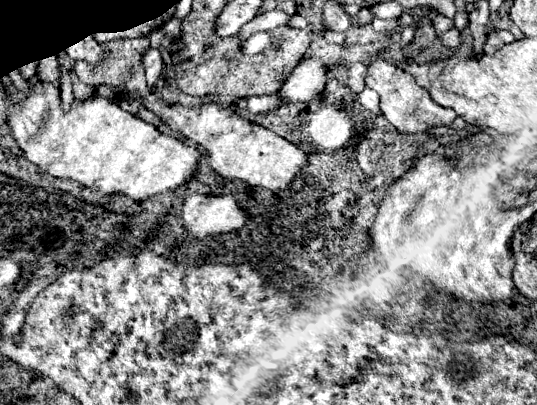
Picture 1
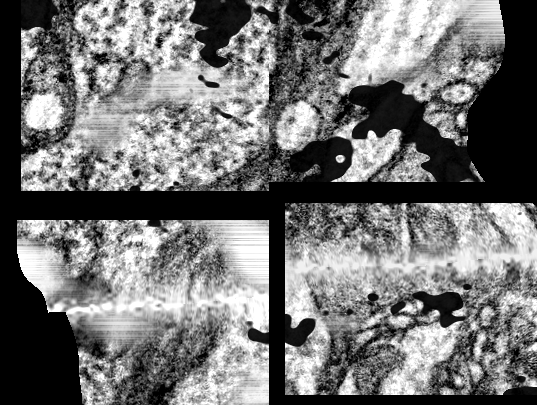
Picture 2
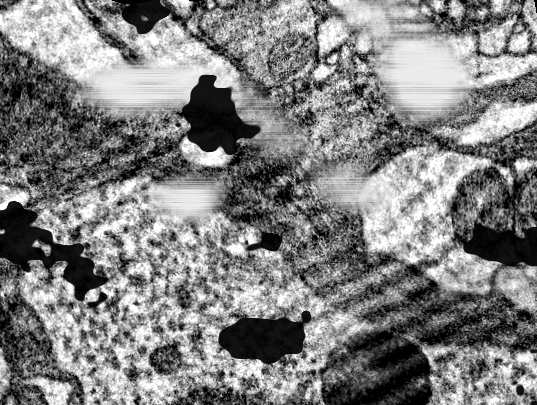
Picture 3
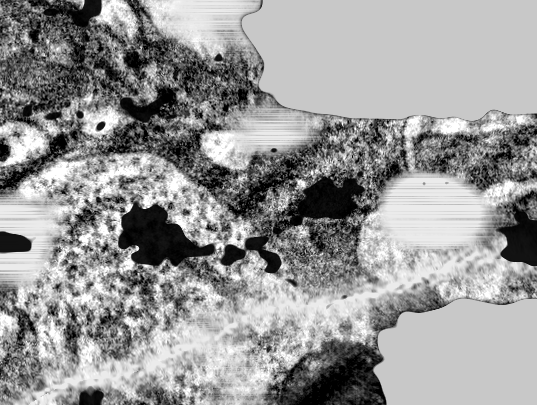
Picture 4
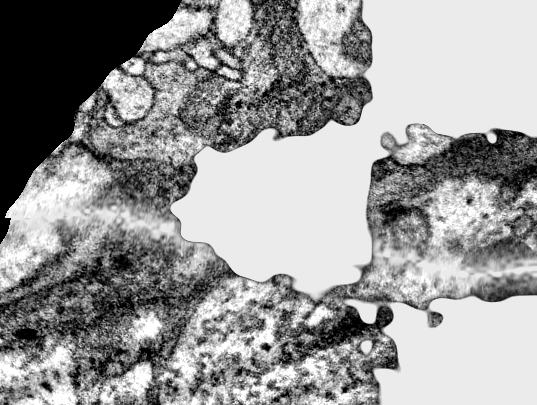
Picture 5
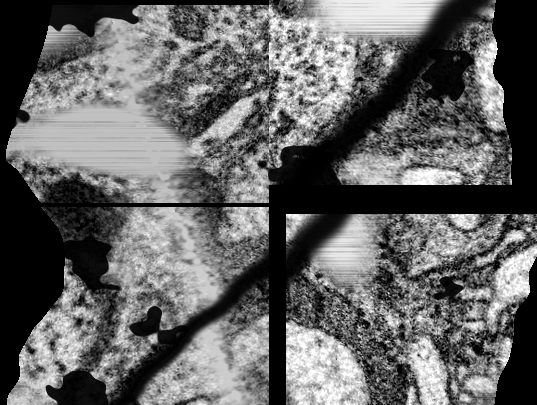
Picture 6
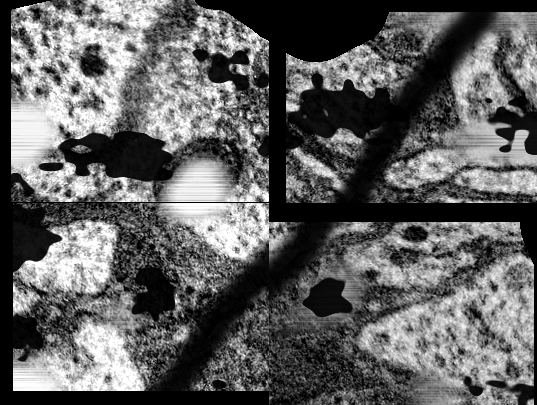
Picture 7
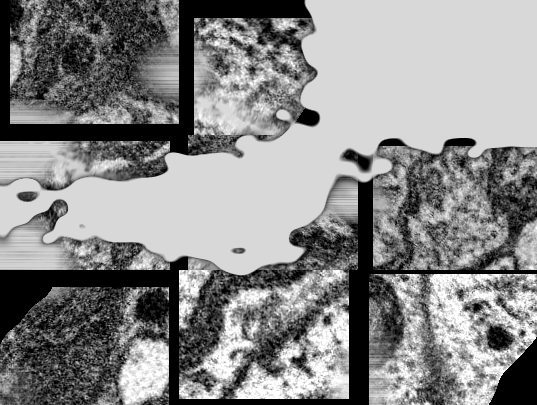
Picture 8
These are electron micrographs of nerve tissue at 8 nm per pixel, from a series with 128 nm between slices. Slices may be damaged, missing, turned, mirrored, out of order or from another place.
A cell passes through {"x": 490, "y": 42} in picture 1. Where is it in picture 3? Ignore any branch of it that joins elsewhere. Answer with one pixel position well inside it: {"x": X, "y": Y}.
{"x": 493, "y": 43}

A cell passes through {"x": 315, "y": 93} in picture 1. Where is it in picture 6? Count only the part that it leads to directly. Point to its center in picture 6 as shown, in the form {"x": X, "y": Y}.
{"x": 429, "y": 373}

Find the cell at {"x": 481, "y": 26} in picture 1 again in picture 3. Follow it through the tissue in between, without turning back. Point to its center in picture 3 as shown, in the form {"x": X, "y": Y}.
{"x": 500, "y": 5}

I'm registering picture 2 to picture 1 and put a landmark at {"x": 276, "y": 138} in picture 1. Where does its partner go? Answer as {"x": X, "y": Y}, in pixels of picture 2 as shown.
{"x": 364, "y": 211}

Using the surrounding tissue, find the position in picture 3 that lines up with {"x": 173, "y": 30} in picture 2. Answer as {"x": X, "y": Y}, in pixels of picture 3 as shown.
{"x": 114, "y": 334}

